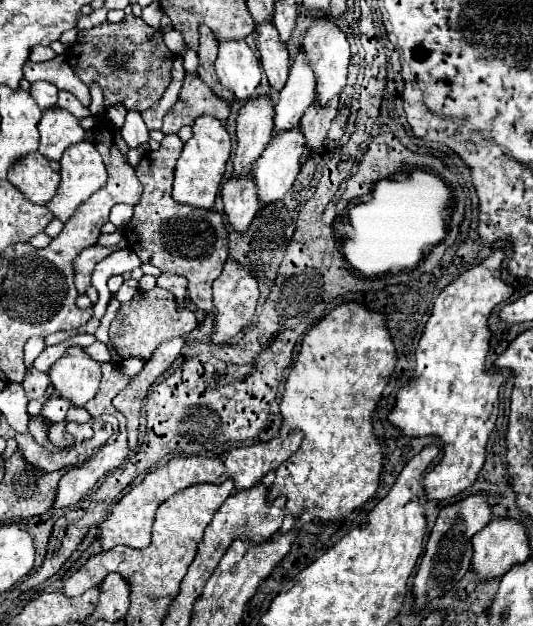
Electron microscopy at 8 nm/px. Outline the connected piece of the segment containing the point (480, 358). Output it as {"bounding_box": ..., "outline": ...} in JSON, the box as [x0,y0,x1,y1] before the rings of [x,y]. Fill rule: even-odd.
{"bounding_box":[387,249,513,501],"outline":[[[497,249],[491,253],[489,259],[483,263],[467,269],[461,273],[453,283],[449,283],[439,297],[435,299],[431,317],[423,329],[423,335],[419,339],[417,351],[415,351],[415,371],[411,381],[397,391],[395,405],[391,409],[391,415],[387,415],[387,421],[399,429],[405,437],[439,437],[443,443],[443,455],[441,461],[427,473],[425,477],[425,497],[431,501],[445,501],[449,497],[455,497],[469,489],[477,473],[481,471],[485,463],[485,445],[489,439],[489,433],[495,429],[497,419],[497,401],[499,401],[499,385],[503,383],[501,373],[485,371],[485,357],[489,353],[489,329],[487,319],[495,305],[507,301],[513,295],[513,287],[503,283],[501,279],[501,261],[505,259],[505,251]]]}

